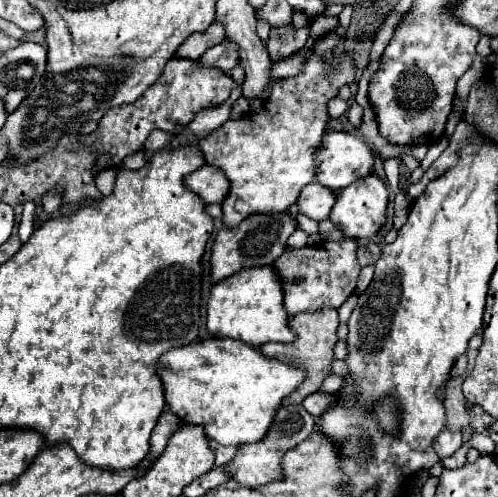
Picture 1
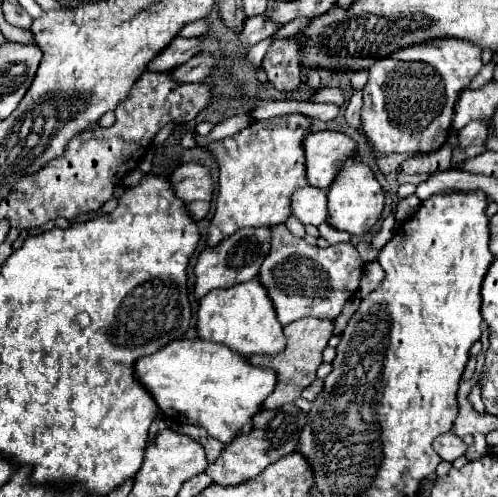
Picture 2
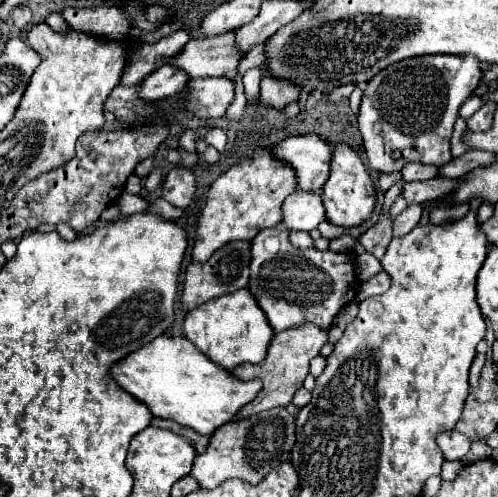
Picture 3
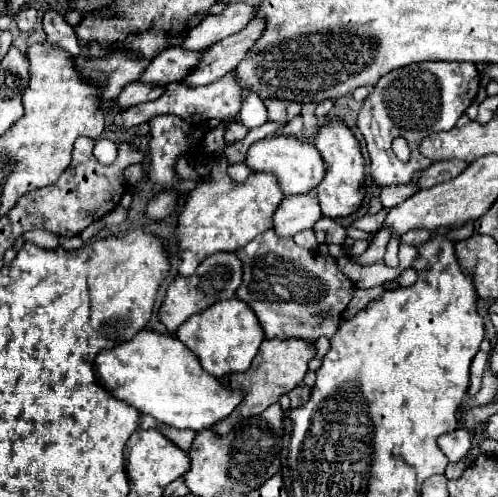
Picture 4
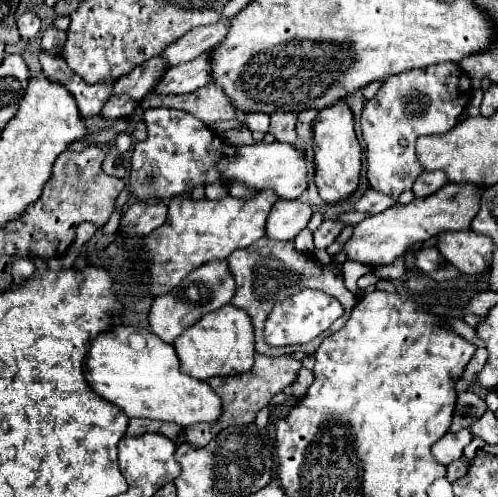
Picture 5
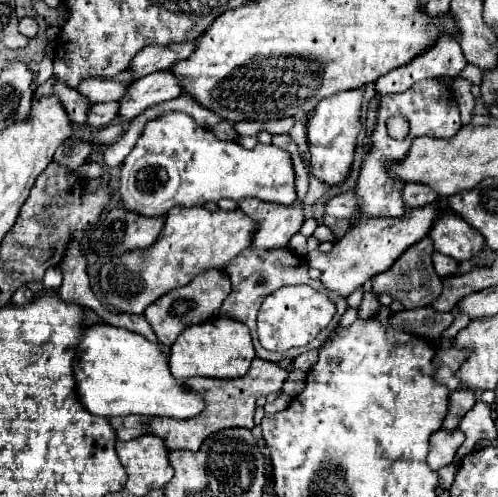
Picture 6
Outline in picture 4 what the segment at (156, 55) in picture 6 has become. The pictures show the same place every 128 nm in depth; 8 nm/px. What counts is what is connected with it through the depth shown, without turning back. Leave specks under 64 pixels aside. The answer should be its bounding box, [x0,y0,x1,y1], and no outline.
[182,2,254,50]

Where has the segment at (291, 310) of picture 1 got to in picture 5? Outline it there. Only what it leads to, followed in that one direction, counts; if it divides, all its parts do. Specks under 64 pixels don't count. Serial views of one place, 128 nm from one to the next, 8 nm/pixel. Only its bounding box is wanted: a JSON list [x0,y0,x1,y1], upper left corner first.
[228,236,358,356]

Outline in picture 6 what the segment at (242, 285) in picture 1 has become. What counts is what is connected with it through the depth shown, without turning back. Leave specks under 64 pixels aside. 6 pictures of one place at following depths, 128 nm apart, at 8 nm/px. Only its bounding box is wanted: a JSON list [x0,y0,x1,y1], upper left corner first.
[170,318,256,382]

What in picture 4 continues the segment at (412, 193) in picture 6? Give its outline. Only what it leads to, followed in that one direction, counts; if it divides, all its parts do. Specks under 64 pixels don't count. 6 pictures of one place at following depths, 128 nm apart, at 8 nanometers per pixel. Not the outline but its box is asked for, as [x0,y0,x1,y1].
[418,160,468,188]

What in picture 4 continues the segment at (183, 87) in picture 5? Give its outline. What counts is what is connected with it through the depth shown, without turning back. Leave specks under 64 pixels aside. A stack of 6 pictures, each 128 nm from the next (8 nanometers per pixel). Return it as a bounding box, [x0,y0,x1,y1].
[182,20,264,86]

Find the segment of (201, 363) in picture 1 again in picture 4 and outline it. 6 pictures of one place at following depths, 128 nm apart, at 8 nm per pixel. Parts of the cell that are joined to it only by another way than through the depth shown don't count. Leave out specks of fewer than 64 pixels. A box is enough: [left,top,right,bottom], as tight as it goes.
[94,330,242,430]

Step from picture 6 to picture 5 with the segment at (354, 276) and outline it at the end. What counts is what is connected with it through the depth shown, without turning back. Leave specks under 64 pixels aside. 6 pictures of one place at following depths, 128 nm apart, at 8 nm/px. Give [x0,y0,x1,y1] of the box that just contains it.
[342,184,480,266]

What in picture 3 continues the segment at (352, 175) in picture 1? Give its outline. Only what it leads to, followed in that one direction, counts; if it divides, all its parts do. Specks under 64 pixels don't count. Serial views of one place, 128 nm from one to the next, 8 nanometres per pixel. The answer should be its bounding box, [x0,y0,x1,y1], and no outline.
[272,134,330,192]

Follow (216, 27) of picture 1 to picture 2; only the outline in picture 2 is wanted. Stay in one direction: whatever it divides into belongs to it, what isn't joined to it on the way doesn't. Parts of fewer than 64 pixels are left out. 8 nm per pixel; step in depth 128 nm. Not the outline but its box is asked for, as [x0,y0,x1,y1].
[148,36,200,72]

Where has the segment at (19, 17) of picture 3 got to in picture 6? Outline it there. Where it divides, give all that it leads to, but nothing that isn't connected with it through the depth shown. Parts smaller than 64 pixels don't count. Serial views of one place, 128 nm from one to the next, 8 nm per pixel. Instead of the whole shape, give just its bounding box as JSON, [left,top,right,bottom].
[20,18,38,38]

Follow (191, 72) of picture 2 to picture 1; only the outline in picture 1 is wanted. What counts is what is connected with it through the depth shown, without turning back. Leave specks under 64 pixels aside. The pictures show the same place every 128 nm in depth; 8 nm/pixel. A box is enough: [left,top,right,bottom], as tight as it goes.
[198,40,240,74]

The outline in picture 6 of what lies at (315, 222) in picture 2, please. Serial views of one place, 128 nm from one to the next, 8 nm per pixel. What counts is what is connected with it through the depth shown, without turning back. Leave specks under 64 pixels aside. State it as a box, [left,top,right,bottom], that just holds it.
[238,200,304,250]

